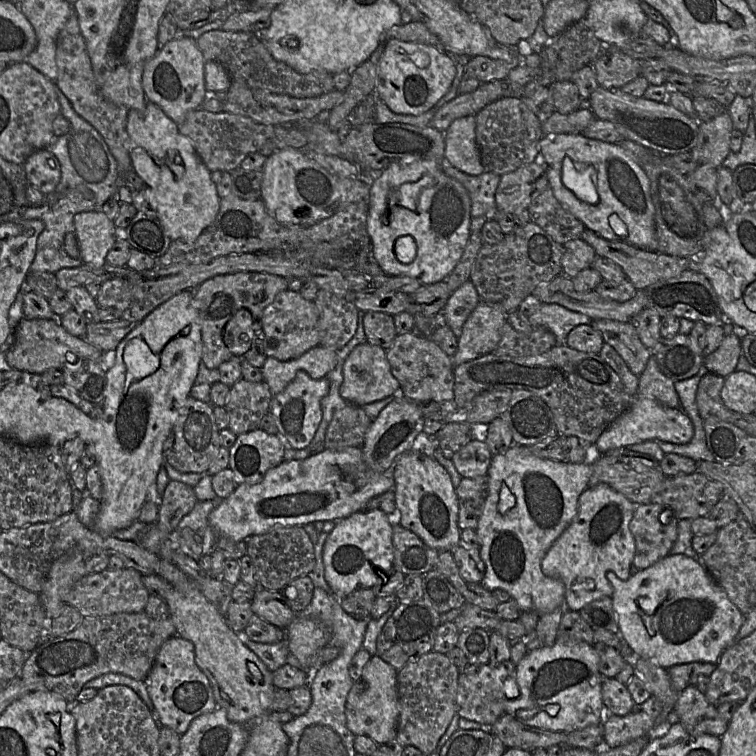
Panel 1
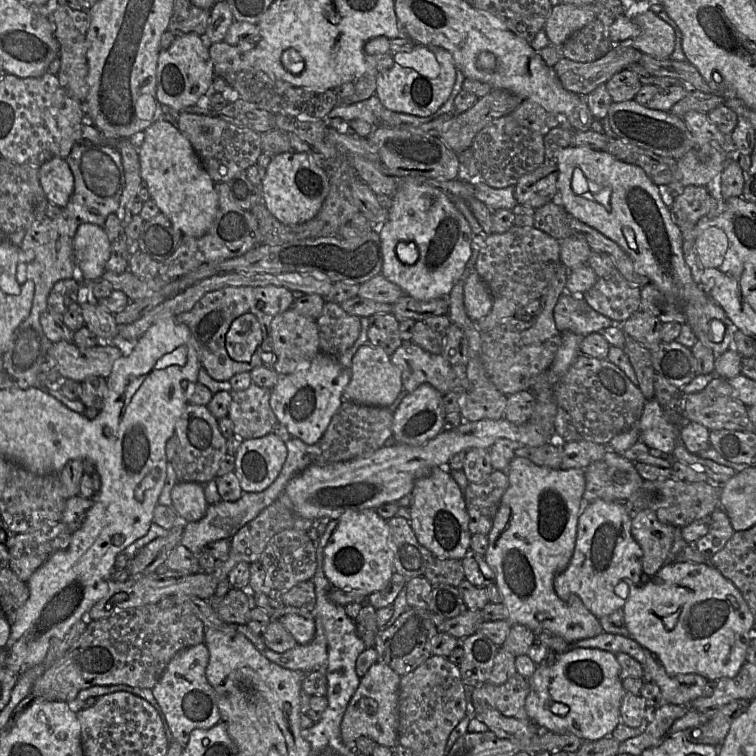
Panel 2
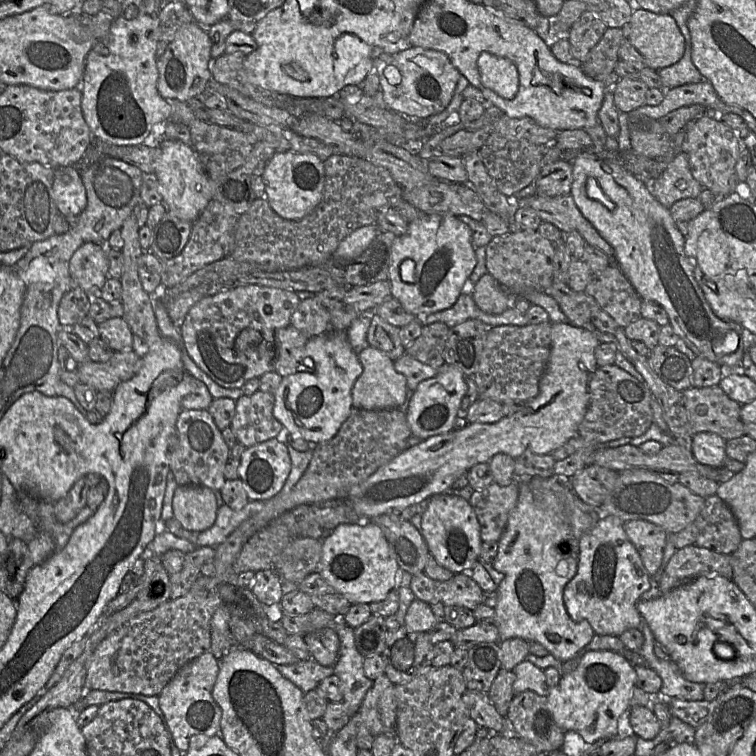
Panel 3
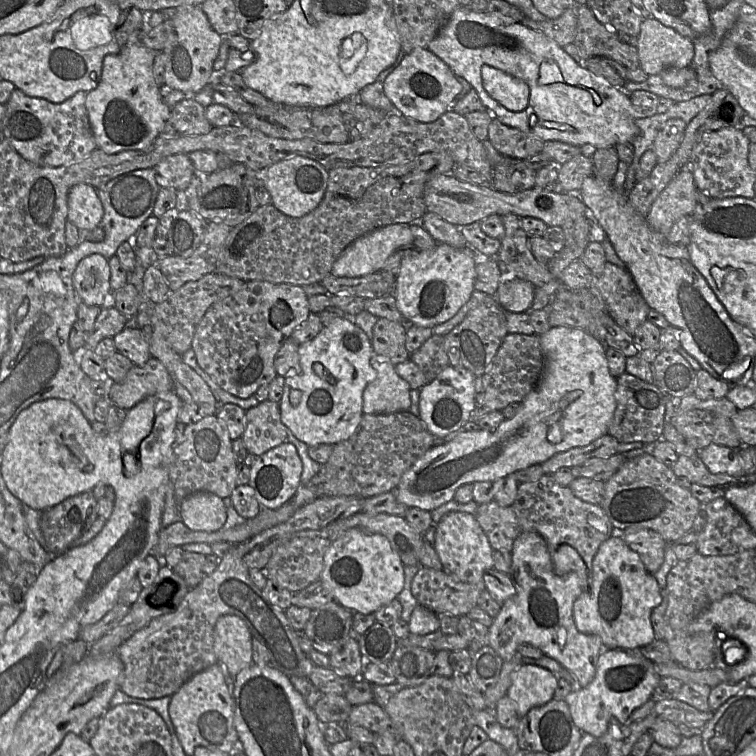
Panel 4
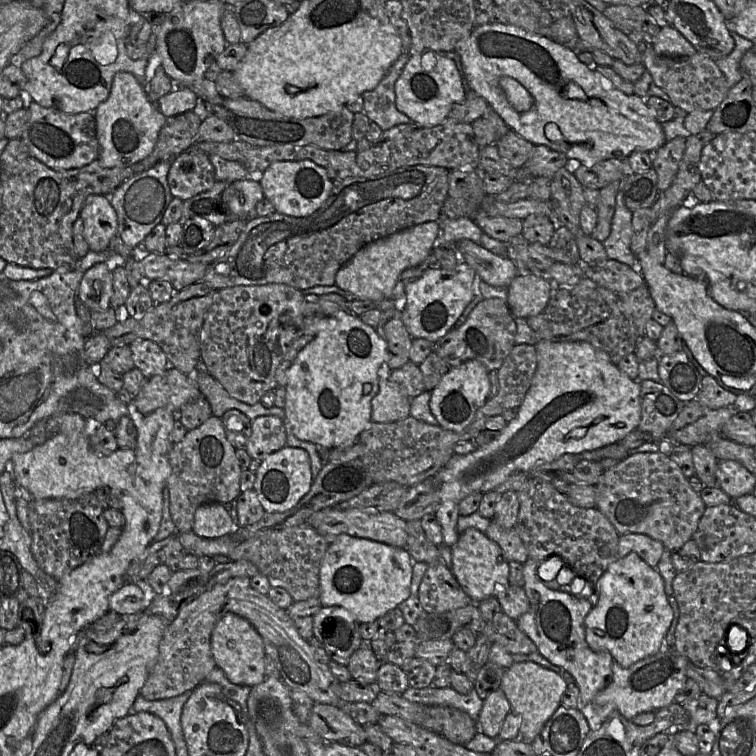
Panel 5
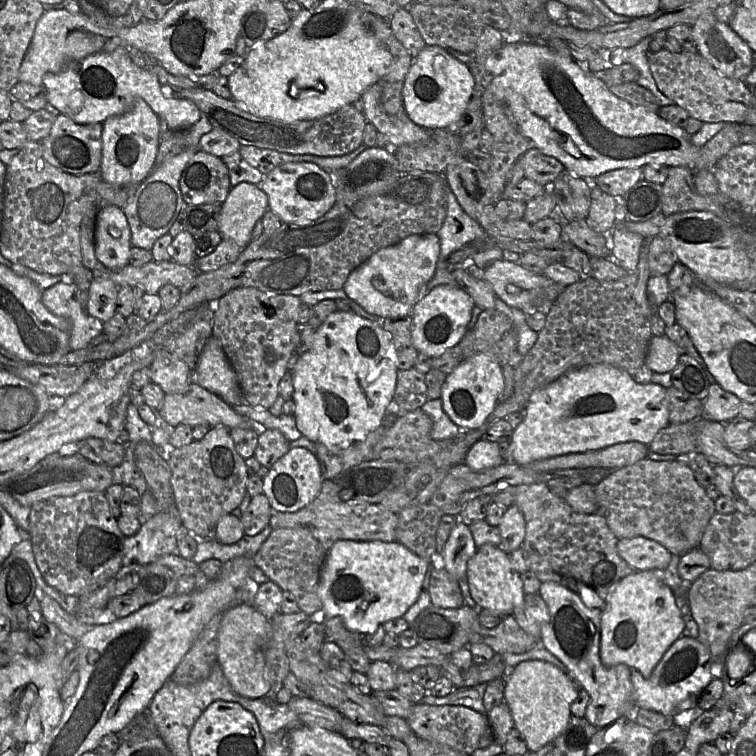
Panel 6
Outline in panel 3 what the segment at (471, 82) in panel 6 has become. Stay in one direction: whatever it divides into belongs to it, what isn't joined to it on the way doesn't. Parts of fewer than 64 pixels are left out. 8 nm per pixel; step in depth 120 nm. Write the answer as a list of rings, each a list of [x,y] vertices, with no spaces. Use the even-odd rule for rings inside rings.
[[[413,45],[394,54],[380,52],[373,58],[373,69],[378,74],[385,103],[402,116],[418,118],[442,112],[450,103],[461,76],[444,52]]]

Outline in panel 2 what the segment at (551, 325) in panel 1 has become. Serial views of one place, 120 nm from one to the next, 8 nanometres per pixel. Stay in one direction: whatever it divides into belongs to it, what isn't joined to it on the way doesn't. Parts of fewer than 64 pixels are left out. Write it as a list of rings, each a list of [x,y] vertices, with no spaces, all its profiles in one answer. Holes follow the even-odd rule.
[[[564,293],[553,310],[556,328],[560,333],[571,331],[586,336],[601,332],[613,325],[613,320],[599,314],[579,295]]]

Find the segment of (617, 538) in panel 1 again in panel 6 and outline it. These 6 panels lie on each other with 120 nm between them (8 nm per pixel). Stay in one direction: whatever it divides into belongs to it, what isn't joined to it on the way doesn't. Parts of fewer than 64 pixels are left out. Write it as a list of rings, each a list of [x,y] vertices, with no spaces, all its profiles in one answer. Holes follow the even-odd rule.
[[[635,571],[611,590],[601,614],[600,659],[605,666],[625,664],[649,678],[669,647],[684,632],[675,594],[658,572]]]

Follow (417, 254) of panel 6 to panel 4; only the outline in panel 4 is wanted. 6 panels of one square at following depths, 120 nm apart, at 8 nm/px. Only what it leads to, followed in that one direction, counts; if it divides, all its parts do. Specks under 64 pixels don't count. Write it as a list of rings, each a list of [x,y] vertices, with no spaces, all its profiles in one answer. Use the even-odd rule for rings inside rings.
[[[410,224],[379,227],[346,247],[331,273],[337,277],[357,277],[377,272],[395,251],[412,245],[413,239]]]

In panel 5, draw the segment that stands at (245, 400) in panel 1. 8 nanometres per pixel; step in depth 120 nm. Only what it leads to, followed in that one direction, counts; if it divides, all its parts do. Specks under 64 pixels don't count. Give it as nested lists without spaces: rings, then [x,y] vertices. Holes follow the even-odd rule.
[[[274,415],[259,416],[251,422],[252,432],[245,450],[252,459],[262,461],[286,445],[284,421]]]

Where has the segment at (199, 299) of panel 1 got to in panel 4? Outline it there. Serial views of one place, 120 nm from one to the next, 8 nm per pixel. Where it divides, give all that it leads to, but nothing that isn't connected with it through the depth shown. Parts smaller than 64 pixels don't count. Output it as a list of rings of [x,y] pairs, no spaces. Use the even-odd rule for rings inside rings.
[[[268,281],[244,285],[210,306],[198,324],[192,349],[199,366],[226,392],[245,399],[277,376],[274,359],[282,343],[310,314],[303,287]]]

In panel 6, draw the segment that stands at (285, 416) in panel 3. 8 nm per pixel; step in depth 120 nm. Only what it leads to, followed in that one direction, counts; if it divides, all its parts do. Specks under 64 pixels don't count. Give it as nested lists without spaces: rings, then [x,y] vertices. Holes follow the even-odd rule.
[[[352,311],[331,313],[316,330],[309,349],[302,353],[294,370],[294,418],[303,436],[328,447],[361,442],[382,426],[390,412],[397,383],[397,358],[391,334],[374,321]]]

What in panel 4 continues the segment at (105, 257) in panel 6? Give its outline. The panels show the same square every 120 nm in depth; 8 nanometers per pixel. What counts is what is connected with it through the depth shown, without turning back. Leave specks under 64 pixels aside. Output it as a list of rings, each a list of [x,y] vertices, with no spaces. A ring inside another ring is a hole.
[[[79,183],[70,189],[67,218],[78,229],[97,228],[103,214],[103,205],[96,188],[86,183]]]

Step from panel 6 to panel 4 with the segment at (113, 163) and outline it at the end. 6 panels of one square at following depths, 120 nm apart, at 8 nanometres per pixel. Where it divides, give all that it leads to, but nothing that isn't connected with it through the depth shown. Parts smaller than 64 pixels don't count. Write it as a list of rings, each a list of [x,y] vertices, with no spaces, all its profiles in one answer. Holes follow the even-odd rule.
[[[141,31],[128,35],[117,54],[103,59],[102,75],[97,87],[86,93],[86,108],[97,146],[108,154],[147,148],[161,133],[170,117],[171,107],[164,101],[163,92],[153,74],[153,61],[158,53],[141,42]]]

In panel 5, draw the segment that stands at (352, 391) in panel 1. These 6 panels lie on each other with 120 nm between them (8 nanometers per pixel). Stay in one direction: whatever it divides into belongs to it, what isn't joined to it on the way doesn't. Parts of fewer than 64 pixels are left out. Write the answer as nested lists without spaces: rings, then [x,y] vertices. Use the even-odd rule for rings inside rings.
[[[386,363],[379,370],[379,391],[372,399],[371,418],[374,422],[394,422],[411,415],[411,398],[389,379],[391,370]]]

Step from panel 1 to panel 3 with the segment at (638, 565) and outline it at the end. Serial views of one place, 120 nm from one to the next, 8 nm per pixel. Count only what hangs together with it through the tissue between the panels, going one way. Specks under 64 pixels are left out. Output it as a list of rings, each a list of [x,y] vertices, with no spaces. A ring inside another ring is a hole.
[[[646,520],[626,521],[624,530],[638,551],[648,574],[654,576],[662,564],[666,542],[670,534],[660,526]]]

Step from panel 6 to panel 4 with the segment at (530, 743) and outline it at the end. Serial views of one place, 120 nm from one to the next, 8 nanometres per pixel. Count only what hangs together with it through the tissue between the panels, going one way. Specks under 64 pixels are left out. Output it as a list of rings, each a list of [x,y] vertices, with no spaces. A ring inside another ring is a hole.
[[[523,664],[512,673],[507,695],[515,703],[517,716],[521,718],[530,709],[552,700],[556,686],[557,679],[550,671]]]

